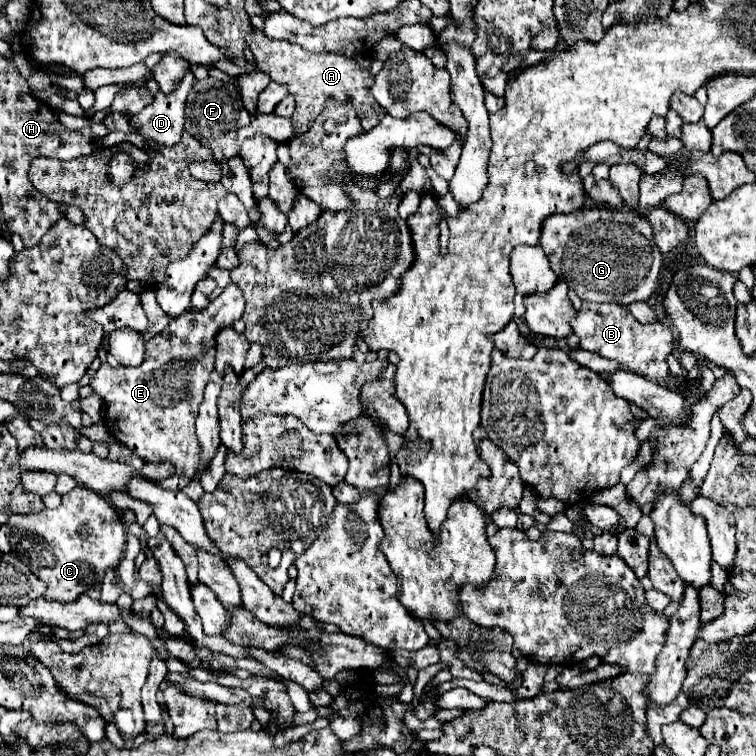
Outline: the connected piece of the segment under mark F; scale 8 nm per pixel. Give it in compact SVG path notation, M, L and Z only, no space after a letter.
M205 78L205 80L195 80L191 86L191 92L185 102L185 130L195 136L203 146L211 148L213 158L227 160L235 154L239 154L239 144L235 140L239 126L247 126L251 122L251 114L243 108L243 102L239 100L239 88L235 80L215 80L215 78Z

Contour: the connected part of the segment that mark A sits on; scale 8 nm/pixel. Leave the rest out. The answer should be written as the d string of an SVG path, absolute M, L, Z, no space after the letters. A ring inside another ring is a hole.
M257 28L251 32L251 52L253 52L257 68L261 72L267 72L271 76L271 80L283 82L289 86L289 94L297 102L297 110L291 118L293 120L293 136L307 132L309 126L315 122L317 114L325 108L325 102L331 98L339 100L341 104L343 102L353 104L357 116L361 118L363 132L369 132L385 116L383 108L379 108L379 104L375 102L375 98L369 92L373 78L355 60L347 60L345 56L335 56L335 54L311 54L297 44L267 38L263 34L263 30L257 30ZM297 54L305 54L305 62L303 62L303 56L299 56L301 60L297 64Z

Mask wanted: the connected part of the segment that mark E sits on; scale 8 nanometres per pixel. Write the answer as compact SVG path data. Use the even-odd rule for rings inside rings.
M229 284L203 312L189 310L179 318L173 318L171 324L157 336L147 342L145 360L137 368L113 368L107 362L99 366L91 378L91 394L97 394L105 402L105 422L107 430L121 444L131 448L145 462L171 460L177 466L177 474L191 478L195 472L195 460L199 460L199 442L195 440L195 418L199 414L199 404L203 402L203 390L207 386L209 374L215 370L215 336L221 328L233 326L245 310L245 298L237 284Z

